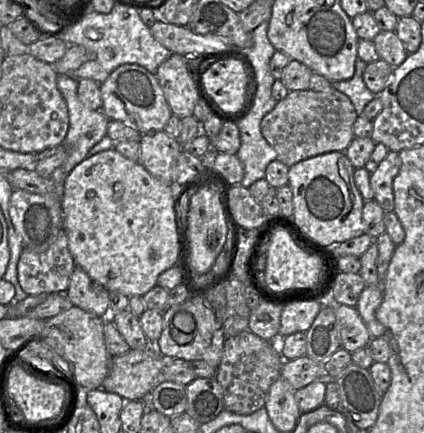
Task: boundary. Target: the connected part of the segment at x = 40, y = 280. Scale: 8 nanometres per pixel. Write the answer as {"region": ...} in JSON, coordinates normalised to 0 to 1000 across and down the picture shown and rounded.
{"region":[[[153,533],[104,582],[54,573],[40,612],[40,640],[66,681],[156,674],[179,612],[160,573]]]}

